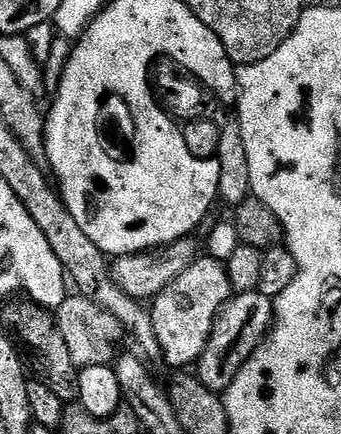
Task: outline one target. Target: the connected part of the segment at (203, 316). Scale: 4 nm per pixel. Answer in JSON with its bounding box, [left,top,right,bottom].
[149,256,232,371]

